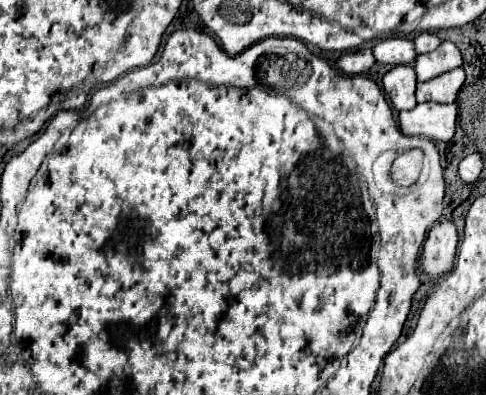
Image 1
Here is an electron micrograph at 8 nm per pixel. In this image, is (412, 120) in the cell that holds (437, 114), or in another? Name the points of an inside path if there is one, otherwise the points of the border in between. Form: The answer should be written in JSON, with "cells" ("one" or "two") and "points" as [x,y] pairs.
{"cells":"one","points":[[425,119]]}

